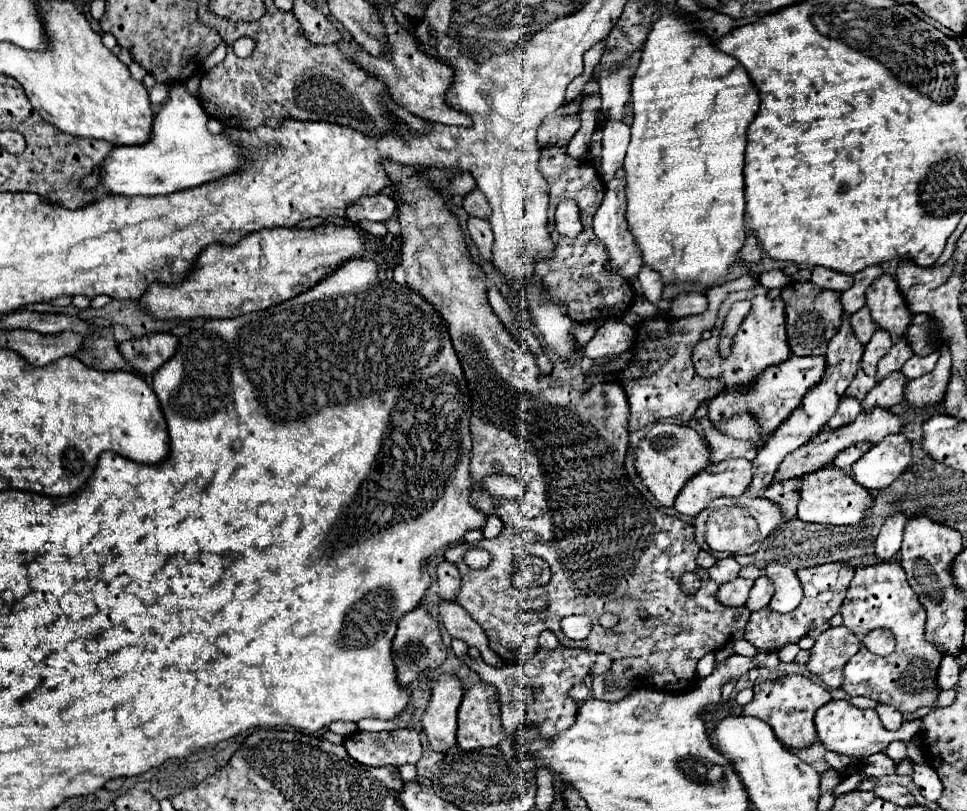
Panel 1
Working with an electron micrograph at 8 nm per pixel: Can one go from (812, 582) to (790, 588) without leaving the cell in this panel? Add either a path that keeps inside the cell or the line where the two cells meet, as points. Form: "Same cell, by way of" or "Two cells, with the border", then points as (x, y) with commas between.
Two cells, with the border (768, 607), (776, 613), (789, 613), (793, 612), (801, 603), (804, 590), (796, 571)

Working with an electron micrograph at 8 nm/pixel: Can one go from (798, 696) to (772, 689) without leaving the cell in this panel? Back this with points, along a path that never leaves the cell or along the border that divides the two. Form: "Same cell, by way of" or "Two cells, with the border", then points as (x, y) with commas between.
Same cell, by way of (785, 693)

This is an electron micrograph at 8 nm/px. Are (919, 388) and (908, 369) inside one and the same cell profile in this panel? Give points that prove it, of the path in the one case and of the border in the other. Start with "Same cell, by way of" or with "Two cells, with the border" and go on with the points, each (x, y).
Two cells, with the border (908, 380), (920, 378), (932, 372), (939, 359), (939, 350)

